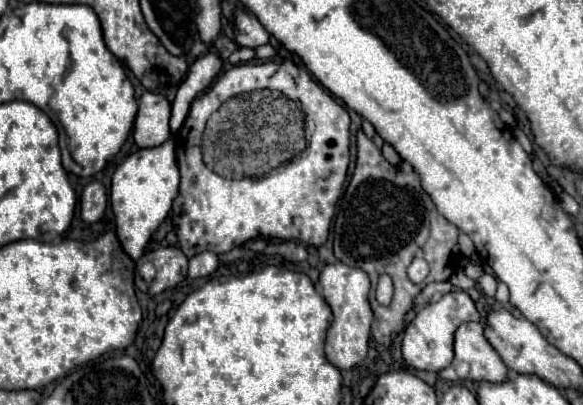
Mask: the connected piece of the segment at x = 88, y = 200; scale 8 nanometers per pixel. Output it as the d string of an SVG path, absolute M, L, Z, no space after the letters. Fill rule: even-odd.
M91 181L81 193L81 219L85 223L95 223L103 217L107 207L107 193L99 181Z

